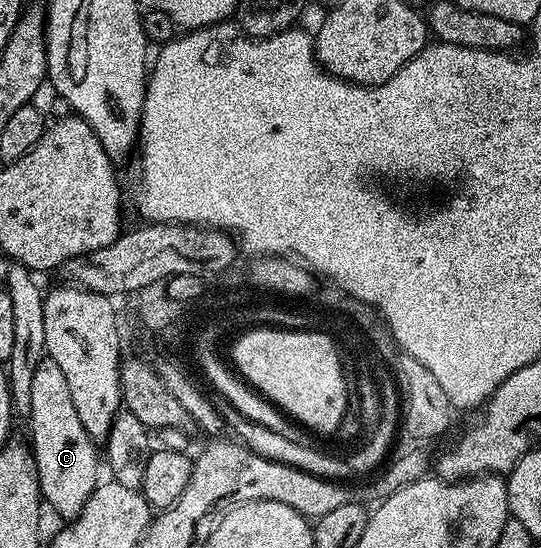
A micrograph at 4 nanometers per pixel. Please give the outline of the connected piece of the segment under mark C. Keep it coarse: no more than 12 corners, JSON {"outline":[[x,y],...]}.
{"outline":[[38,363],[26,421],[43,500],[75,519],[98,445],[58,363]]}

